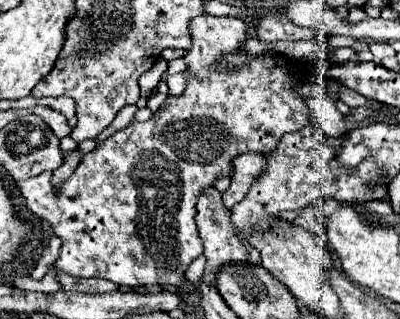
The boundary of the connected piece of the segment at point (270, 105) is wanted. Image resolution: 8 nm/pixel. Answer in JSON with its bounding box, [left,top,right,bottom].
[17,16,309,286]

